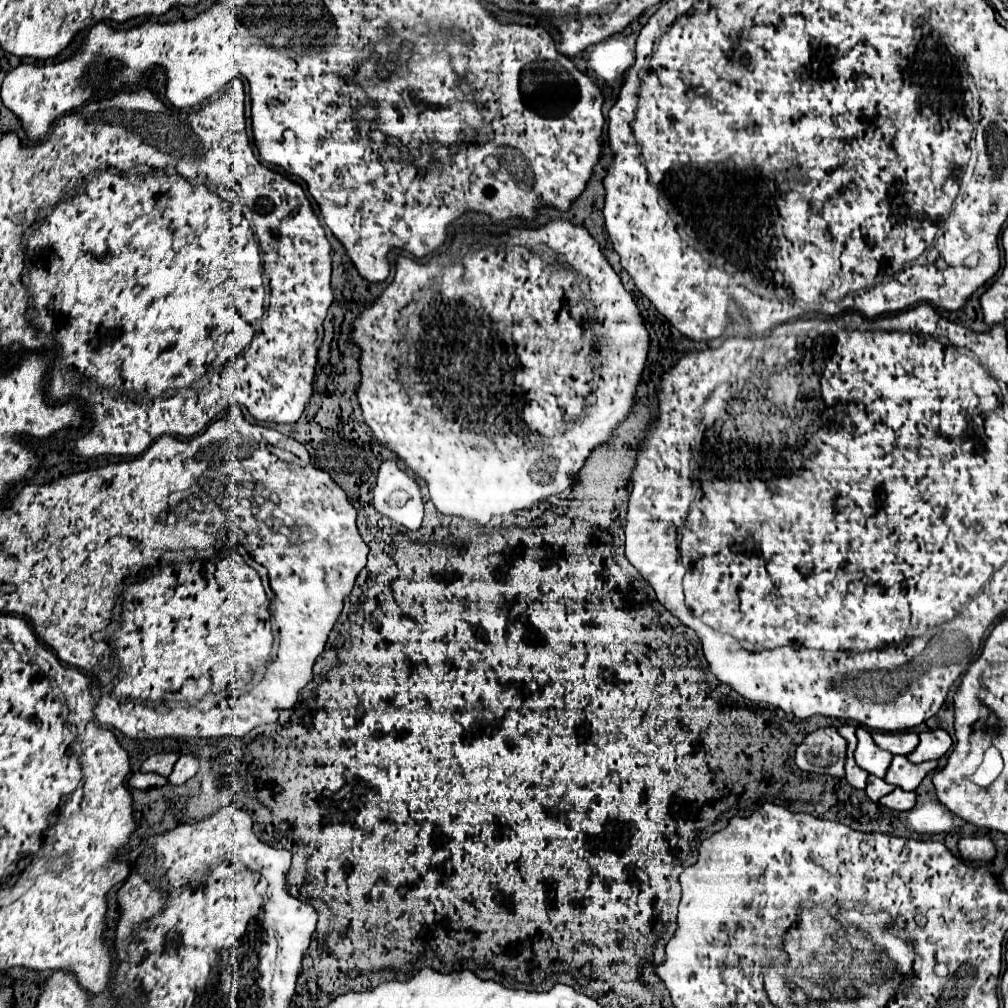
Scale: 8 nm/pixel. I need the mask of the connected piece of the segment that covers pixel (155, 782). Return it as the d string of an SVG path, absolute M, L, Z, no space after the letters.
M132 774L132 778L128 780L130 788L138 788L138 790L146 790L146 788L154 788L154 786L162 786L166 784L166 778L158 776L158 774Z

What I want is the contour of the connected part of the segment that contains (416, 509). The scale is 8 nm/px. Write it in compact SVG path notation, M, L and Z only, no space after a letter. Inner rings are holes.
M396 456L393 459L386 460L380 470L378 470L378 482L374 486L374 508L382 516L390 518L392 522L408 528L409 532L416 532L422 528L424 516L426 516L426 504L430 500L428 485L422 478L418 478L412 470L401 470L400 460Z

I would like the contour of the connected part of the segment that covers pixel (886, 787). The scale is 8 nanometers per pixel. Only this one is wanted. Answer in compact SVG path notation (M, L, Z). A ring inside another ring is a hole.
M868 776L868 786L866 786L866 794L872 802L878 802L882 796L886 796L890 790L894 790L892 784L884 782L882 778L876 778L876 776Z

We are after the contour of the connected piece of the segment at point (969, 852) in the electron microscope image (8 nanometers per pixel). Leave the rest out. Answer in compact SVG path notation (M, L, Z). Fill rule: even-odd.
M960 838L958 850L966 862L992 862L996 854L990 838Z

